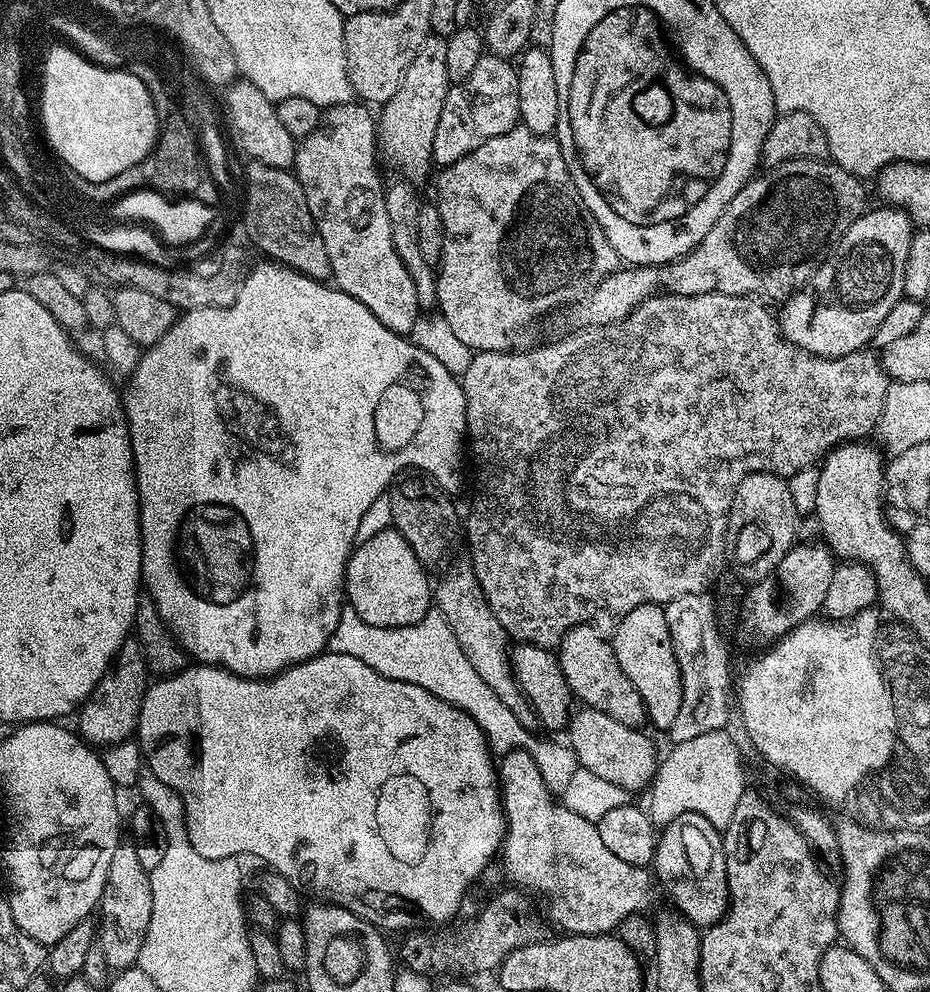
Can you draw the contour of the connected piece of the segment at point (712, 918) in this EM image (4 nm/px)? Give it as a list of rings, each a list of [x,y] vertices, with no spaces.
[[[679,814],[662,828],[656,841],[654,869],[660,880],[668,884],[668,892],[677,904],[679,915],[703,930],[724,919],[727,915],[729,880],[724,868],[725,856],[721,831],[717,830],[702,814]]]

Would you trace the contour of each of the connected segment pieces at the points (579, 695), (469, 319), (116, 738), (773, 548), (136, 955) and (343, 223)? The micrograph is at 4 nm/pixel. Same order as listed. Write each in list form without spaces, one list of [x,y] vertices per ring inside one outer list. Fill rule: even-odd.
[[[580,624],[568,631],[558,645],[562,674],[566,674],[572,695],[583,707],[610,714],[610,718],[614,718],[614,722],[622,722],[622,726],[643,729],[648,711],[642,702],[642,694],[634,690],[634,682],[630,682],[630,678],[626,678],[626,670],[618,666],[611,639],[604,637],[603,640],[594,629],[592,624]]]
[[[517,126],[498,138],[490,138],[490,142],[482,142],[478,150],[466,154],[458,162],[441,167],[439,171],[435,199],[442,214],[444,253],[436,272],[436,308],[447,325],[454,330],[455,337],[464,342],[473,353],[502,352],[511,349],[512,339],[515,338],[519,328],[526,327],[531,320],[538,319],[543,312],[548,312],[559,304],[568,304],[571,300],[582,299],[591,288],[593,291],[611,272],[621,267],[620,255],[616,253],[614,246],[610,246],[602,226],[598,226],[594,214],[590,214],[586,202],[580,197],[580,192],[572,181],[570,170],[562,158],[560,143],[552,136],[536,136],[529,128]]]
[[[135,638],[125,640],[116,652],[108,673],[94,686],[94,690],[87,700],[80,705],[80,728],[78,732],[87,743],[93,746],[115,746],[123,744],[125,740],[133,739],[136,725],[140,722],[140,711],[144,695],[150,687],[150,673],[148,663],[144,658],[144,651],[140,649],[140,641]]]
[[[755,472],[742,478],[728,515],[728,540],[734,542],[739,538],[743,528],[752,528],[755,524],[764,531],[764,536],[768,539],[768,545],[749,564],[737,566],[736,572],[742,579],[755,582],[775,573],[778,562],[782,562],[782,558],[797,543],[796,519],[798,513],[785,477],[775,476],[769,472]]]
[[[121,842],[110,858],[110,870],[106,886],[98,905],[98,947],[109,969],[123,970],[139,961],[142,942],[150,926],[150,914],[154,910],[151,875],[138,862],[138,850],[131,842]]]
[[[364,102],[336,104],[333,108],[327,109],[321,115],[320,125],[309,136],[305,136],[303,140],[299,141],[294,161],[294,175],[306,194],[306,206],[310,206],[310,214],[314,218],[318,234],[326,246],[326,254],[330,254],[331,279],[334,281],[335,287],[339,288],[341,292],[350,294],[358,302],[362,302],[362,306],[366,306],[366,310],[370,310],[370,314],[374,314],[374,318],[378,318],[378,322],[382,322],[382,326],[386,326],[392,332],[408,334],[418,317],[414,282],[410,282],[410,274],[406,274],[406,266],[402,266],[402,258],[398,258],[398,250],[394,250],[394,238],[390,238],[390,217],[386,214],[386,198],[384,197],[386,184],[385,181],[380,181],[380,168],[376,165],[376,160],[378,161],[378,124],[373,113],[371,116],[368,111],[370,111],[369,105]]]

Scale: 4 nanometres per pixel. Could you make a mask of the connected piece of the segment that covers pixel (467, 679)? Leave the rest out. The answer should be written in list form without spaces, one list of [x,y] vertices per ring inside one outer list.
[[[350,606],[341,607],[338,626],[334,626],[334,634],[330,634],[327,651],[350,654],[350,658],[358,658],[362,662],[366,662],[366,666],[370,666],[370,670],[378,670],[378,674],[382,674],[386,678],[394,678],[398,682],[414,682],[414,686],[422,686],[426,690],[430,690],[430,694],[458,706],[466,714],[470,714],[470,718],[474,718],[474,722],[478,722],[478,726],[484,732],[484,739],[488,741],[488,747],[497,757],[514,751],[530,754],[530,758],[534,760],[534,766],[538,766],[538,774],[542,774],[544,784],[562,786],[566,782],[570,782],[570,778],[574,778],[577,768],[580,767],[574,750],[567,742],[560,741],[559,744],[556,741],[559,739],[556,738],[539,740],[533,729],[524,728],[522,722],[518,722],[518,718],[514,718],[514,713],[498,699],[498,694],[494,694],[494,690],[490,690],[490,686],[486,686],[486,682],[482,682],[481,676],[474,671],[474,666],[470,666],[466,654],[462,654],[462,650],[458,646],[458,638],[454,638],[454,630],[450,630],[446,618],[442,618],[442,614],[438,611],[429,610],[419,622],[410,626],[383,628],[382,626],[370,626],[370,622],[362,622],[362,618],[358,618],[358,614]]]

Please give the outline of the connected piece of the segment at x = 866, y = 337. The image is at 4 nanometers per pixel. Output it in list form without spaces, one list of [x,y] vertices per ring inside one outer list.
[[[879,206],[873,210],[865,211],[863,216],[859,216],[855,222],[850,226],[850,230],[846,230],[846,234],[835,245],[836,253],[829,255],[823,264],[816,267],[812,277],[807,280],[804,287],[793,292],[788,297],[784,308],[778,312],[778,323],[780,325],[780,332],[783,334],[785,340],[791,342],[794,346],[798,346],[802,350],[806,350],[815,356],[845,356],[851,352],[858,352],[867,349],[874,338],[874,330],[878,330],[878,325],[886,319],[886,314],[890,314],[890,309],[894,307],[904,296],[904,287],[902,286],[902,274],[906,274],[906,254],[910,250],[910,238],[914,231],[912,220],[908,217],[908,213],[901,210],[901,208],[893,208],[891,206]]]

